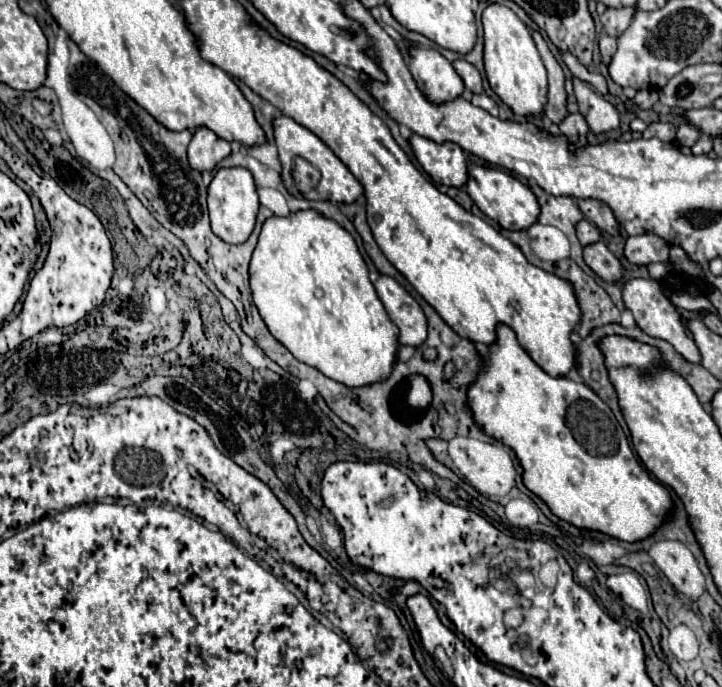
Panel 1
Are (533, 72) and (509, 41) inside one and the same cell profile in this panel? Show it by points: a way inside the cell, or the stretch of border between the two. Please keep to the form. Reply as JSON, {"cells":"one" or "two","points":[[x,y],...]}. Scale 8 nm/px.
{"cells":"one","points":[[520,57]]}

